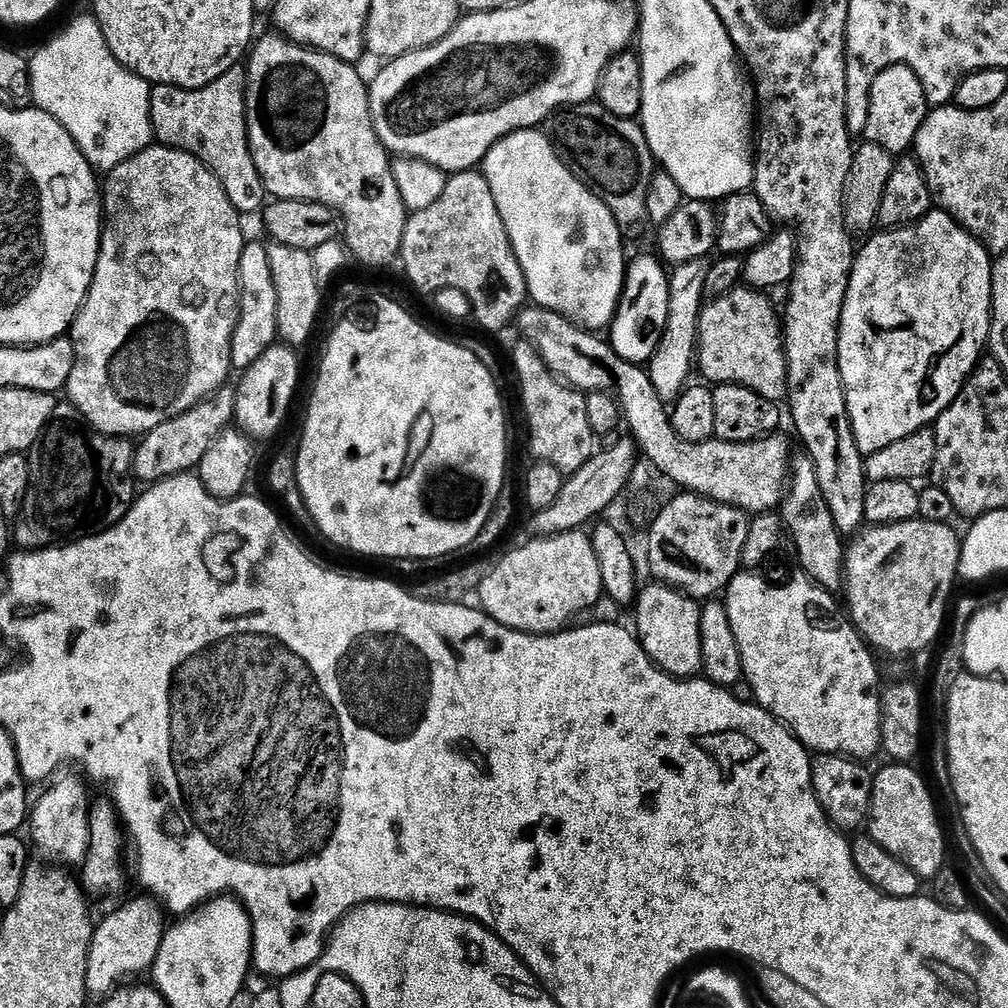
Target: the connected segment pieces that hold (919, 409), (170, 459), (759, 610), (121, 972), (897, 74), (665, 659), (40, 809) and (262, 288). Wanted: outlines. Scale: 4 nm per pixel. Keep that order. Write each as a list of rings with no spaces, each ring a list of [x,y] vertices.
[[[933,210],[927,216],[917,220],[915,224],[877,231],[868,242],[869,244],[861,252],[859,249],[855,253],[852,262],[850,286],[846,290],[846,302],[842,306],[840,349],[838,350],[850,426],[854,430],[854,442],[858,442],[858,450],[865,458],[873,456],[878,450],[886,450],[890,442],[898,442],[920,428],[935,425],[938,417],[954,402],[954,398],[958,398],[962,386],[976,371],[985,355],[988,335],[992,333],[992,270],[994,267],[994,260],[988,249],[972,233],[965,230],[954,217],[943,210]]]
[[[225,386],[220,388],[217,392],[212,393],[212,395],[205,398],[205,400],[199,400],[190,410],[186,410],[166,422],[162,422],[162,426],[154,426],[154,430],[147,432],[143,439],[139,441],[141,444],[137,443],[135,445],[135,479],[140,482],[145,480],[145,485],[151,486],[171,476],[182,476],[199,469],[202,458],[206,458],[206,450],[210,450],[212,443],[233,423],[236,415],[236,394],[237,389],[235,387],[231,388],[231,386]]]
[[[741,570],[737,572],[728,584],[726,597],[723,601],[724,609],[730,618],[730,630],[734,630],[734,638],[738,638],[738,650],[742,650],[742,666],[744,667],[744,680],[754,690],[756,703],[767,712],[772,713],[781,724],[787,726],[792,735],[804,745],[805,748],[816,754],[839,754],[849,758],[855,758],[861,762],[867,761],[867,756],[872,756],[875,752],[881,751],[880,747],[880,698],[882,695],[882,683],[880,684],[880,672],[876,669],[877,657],[873,649],[869,647],[855,624],[846,615],[845,609],[835,600],[833,593],[829,589],[821,588],[815,580],[807,575],[800,574],[797,580],[792,580],[789,584],[771,584],[768,580],[756,576],[755,571]]]
[[[140,894],[137,900],[132,900],[129,904],[124,904],[121,908],[116,908],[104,921],[95,925],[92,934],[92,945],[88,955],[88,991],[93,997],[108,998],[112,996],[131,976],[140,976],[149,971],[158,958],[158,950],[164,941],[166,923],[164,924],[166,912],[155,899],[147,895]]]
[[[896,64],[879,74],[871,87],[871,102],[868,104],[867,124],[863,137],[872,144],[882,146],[893,154],[907,153],[916,141],[918,130],[928,116],[930,105],[925,96],[919,73],[911,65]]]
[[[651,582],[639,589],[634,601],[636,624],[634,628],[642,637],[648,656],[663,672],[677,678],[696,678],[704,667],[702,658],[701,605],[686,592],[671,584]]]
[[[61,775],[59,779],[52,782],[57,782],[57,784],[49,783],[47,785],[49,788],[41,794],[40,801],[37,804],[35,801],[31,805],[30,828],[32,824],[32,836],[30,835],[30,840],[35,851],[37,848],[45,856],[41,857],[49,865],[67,866],[66,864],[76,864],[76,866],[80,866],[87,859],[88,847],[90,846],[89,785],[83,779],[80,781],[76,776],[63,776]]]
[[[245,243],[240,259],[240,317],[232,339],[232,366],[246,370],[270,347],[277,343],[276,315],[278,294],[274,290],[274,278],[270,274],[268,244]]]

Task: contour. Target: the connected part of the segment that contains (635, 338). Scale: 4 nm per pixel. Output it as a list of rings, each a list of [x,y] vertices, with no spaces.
[[[655,255],[653,256],[640,256],[633,264],[631,261],[627,265],[624,294],[620,297],[616,318],[610,325],[612,349],[622,359],[641,366],[647,365],[658,350],[670,318],[670,290],[668,289],[670,276],[665,265]]]

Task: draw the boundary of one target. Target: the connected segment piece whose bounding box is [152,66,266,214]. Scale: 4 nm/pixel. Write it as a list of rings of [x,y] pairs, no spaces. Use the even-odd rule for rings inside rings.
[[[243,67],[232,68],[222,78],[205,88],[179,88],[176,84],[158,84],[152,88],[152,131],[155,139],[165,148],[178,148],[199,158],[214,173],[218,182],[226,190],[230,202],[237,212],[259,213],[266,204],[264,183],[258,174],[258,166],[252,157],[252,147],[248,145],[248,74]]]

